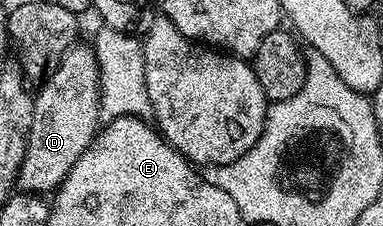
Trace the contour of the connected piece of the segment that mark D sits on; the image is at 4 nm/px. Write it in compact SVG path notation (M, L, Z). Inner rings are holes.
M91 44L73 45L40 87L40 93L38 89L34 97L34 123L30 127L26 159L22 159L20 173L16 176L17 186L33 195L46 195L59 189L70 167L78 163L82 151L90 147L101 128L100 72L95 48Z

